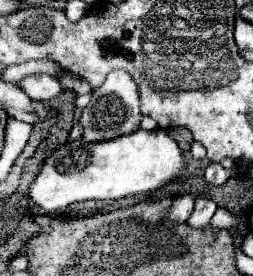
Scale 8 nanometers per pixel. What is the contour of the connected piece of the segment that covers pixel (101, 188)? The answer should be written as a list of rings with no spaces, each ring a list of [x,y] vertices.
[[[136,130],[102,142],[86,142],[84,138],[78,138],[46,158],[42,170],[28,186],[26,196],[48,214],[56,214],[82,200],[118,200],[158,190],[172,182],[182,168],[182,150],[164,130]]]

